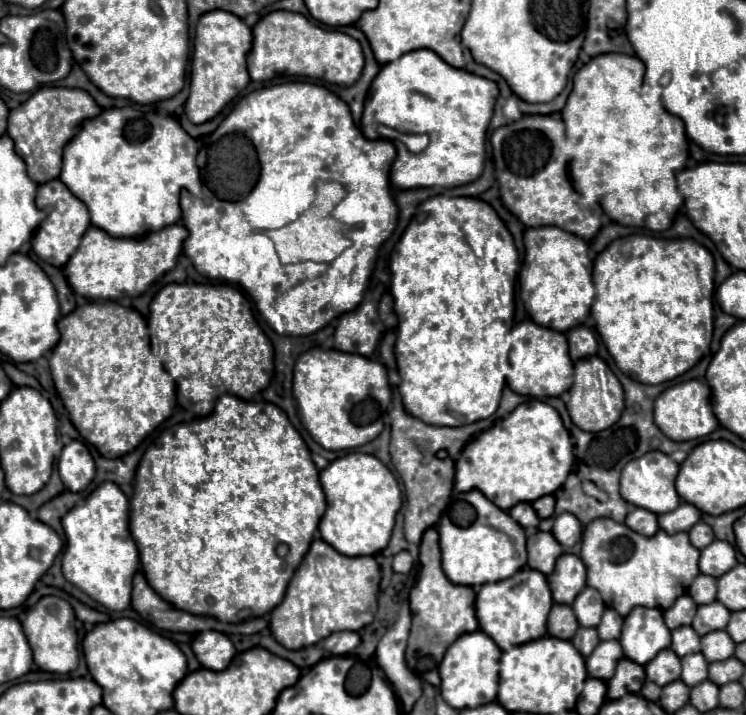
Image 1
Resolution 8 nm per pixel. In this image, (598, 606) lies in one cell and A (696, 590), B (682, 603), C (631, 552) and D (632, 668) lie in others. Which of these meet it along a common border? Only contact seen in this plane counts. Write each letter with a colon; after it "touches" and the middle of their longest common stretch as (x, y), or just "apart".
A: apart
B: apart
C: touches (599, 594)
D: apart

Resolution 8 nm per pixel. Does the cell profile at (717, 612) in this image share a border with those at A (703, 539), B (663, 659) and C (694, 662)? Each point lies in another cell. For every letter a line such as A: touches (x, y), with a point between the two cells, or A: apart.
A: apart
B: apart
C: apart

